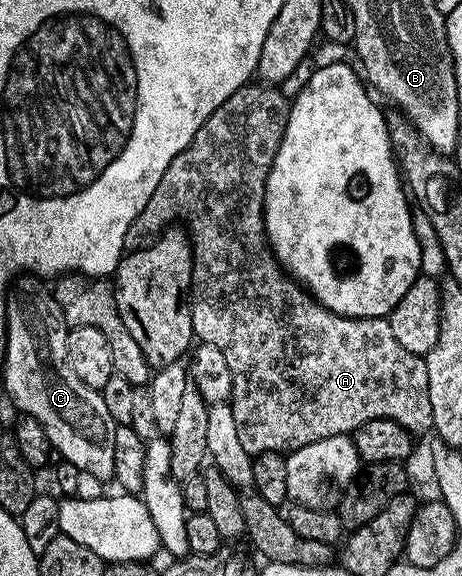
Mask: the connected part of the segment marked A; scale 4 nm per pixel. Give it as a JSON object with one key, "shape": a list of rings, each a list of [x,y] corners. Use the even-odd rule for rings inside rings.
{"shape":[[[250,83],[239,87],[239,91],[235,91],[235,95],[227,98],[205,120],[203,127],[199,127],[195,139],[191,139],[189,146],[183,151],[179,151],[179,155],[175,155],[175,159],[171,159],[171,167],[167,167],[167,171],[163,171],[163,179],[159,179],[159,187],[155,187],[151,199],[147,199],[147,207],[143,207],[143,211],[139,211],[135,223],[131,223],[131,227],[127,231],[126,246],[141,247],[152,242],[162,230],[176,222],[173,220],[177,216],[189,221],[187,229],[191,234],[193,247],[193,288],[191,290],[193,331],[200,342],[207,342],[223,352],[223,359],[226,360],[232,377],[232,395],[229,404],[232,407],[235,423],[239,427],[239,443],[243,443],[243,447],[249,454],[290,453],[319,438],[331,438],[337,434],[352,434],[364,421],[375,418],[389,418],[392,421],[398,421],[404,429],[414,435],[430,432],[433,429],[433,416],[431,415],[431,395],[427,383],[427,367],[424,356],[399,347],[399,339],[395,339],[395,335],[391,335],[391,327],[386,318],[340,317],[339,314],[332,313],[327,306],[319,304],[304,285],[290,277],[282,269],[280,261],[273,256],[273,251],[269,247],[269,236],[265,233],[265,188],[267,187],[267,177],[275,163],[275,155],[279,151],[279,143],[283,139],[283,131],[287,127],[291,104],[290,98],[288,96],[285,98],[277,89],[280,88],[269,83]]]}

